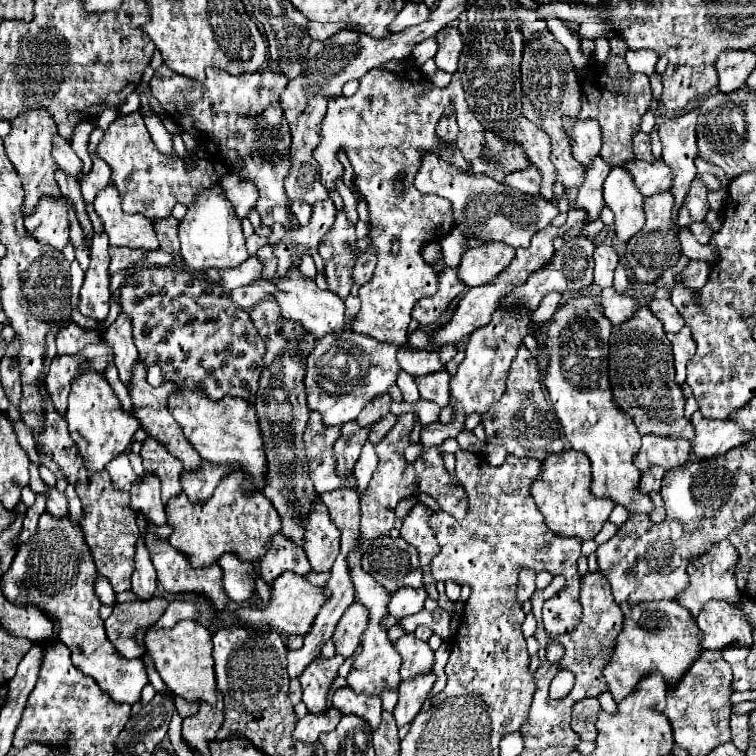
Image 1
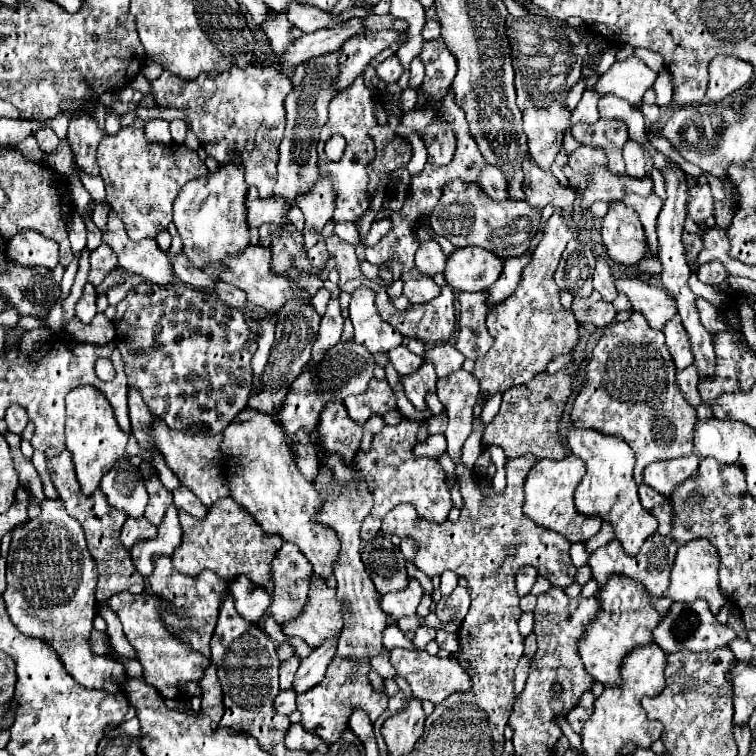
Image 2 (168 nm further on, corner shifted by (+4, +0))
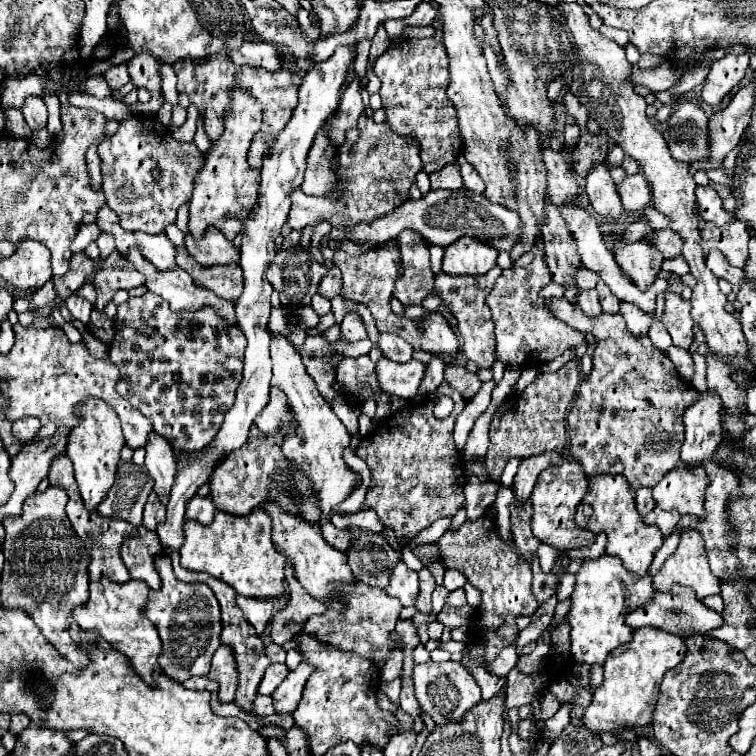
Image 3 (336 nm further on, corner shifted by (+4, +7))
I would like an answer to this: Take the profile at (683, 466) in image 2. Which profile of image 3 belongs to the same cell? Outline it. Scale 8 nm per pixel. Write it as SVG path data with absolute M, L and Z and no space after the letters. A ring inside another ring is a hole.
M681 462L653 486L653 498L663 510L677 510L679 514L703 518L703 494L707 484L709 480L703 466L685 466L685 462Z

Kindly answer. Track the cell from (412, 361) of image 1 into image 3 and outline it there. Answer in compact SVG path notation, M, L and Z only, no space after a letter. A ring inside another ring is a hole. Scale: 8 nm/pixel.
M381 334L379 348L383 350L383 356L393 362L409 362L413 358L413 346L405 342L403 338L397 338L395 334Z

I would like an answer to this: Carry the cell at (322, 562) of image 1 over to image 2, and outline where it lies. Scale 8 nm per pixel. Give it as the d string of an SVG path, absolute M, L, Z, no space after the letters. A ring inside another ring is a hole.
M245 409L239 413L245 421L233 421L223 431L223 453L227 457L227 481L231 487L231 497L245 507L265 533L283 537L283 541L295 543L307 561L313 565L313 575L327 579L333 575L333 565L337 561L339 545L333 529L325 529L321 523L313 521L315 509L319 509L319 493L313 483L307 481L289 449L287 435L279 425L261 411Z

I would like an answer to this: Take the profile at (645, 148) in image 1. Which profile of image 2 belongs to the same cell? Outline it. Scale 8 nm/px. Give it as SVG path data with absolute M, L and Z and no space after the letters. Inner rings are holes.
M629 139L623 147L623 157L625 157L625 163L627 163L627 175L633 177L633 179L641 179L645 177L645 153L643 153L643 147Z

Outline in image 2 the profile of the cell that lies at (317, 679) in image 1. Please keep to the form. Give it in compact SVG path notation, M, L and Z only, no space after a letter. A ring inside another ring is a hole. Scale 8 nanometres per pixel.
M335 657L327 667L325 681L319 687L313 687L307 693L301 693L297 697L297 709L301 711L301 725L305 727L305 731L321 737L327 745L333 745L335 741L339 741L343 731L349 729L349 717L355 709L363 709L369 715L371 723L375 723L377 717L387 711L387 695L373 691L369 683L369 677L367 677L371 669L369 659L367 659L367 673L363 677L355 673L355 667L357 667L355 659Z

